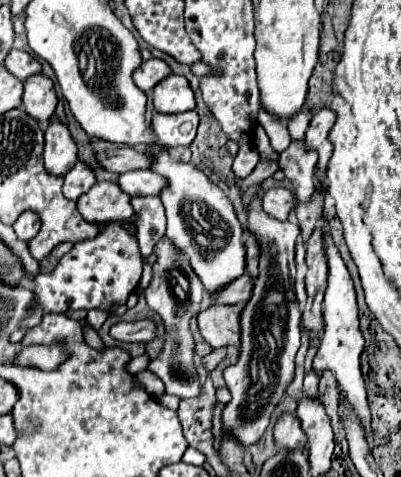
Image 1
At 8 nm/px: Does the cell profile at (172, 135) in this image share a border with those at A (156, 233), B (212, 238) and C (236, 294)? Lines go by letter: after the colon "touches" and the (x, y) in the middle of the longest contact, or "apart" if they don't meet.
A: apart
B: touches (165, 146)
C: apart

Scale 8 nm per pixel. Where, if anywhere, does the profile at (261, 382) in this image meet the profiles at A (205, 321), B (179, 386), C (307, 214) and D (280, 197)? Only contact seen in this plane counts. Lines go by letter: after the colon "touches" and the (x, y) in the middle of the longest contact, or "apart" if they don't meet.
A: touches (239, 324)
B: apart
C: touches (299, 228)
D: touches (268, 213)

